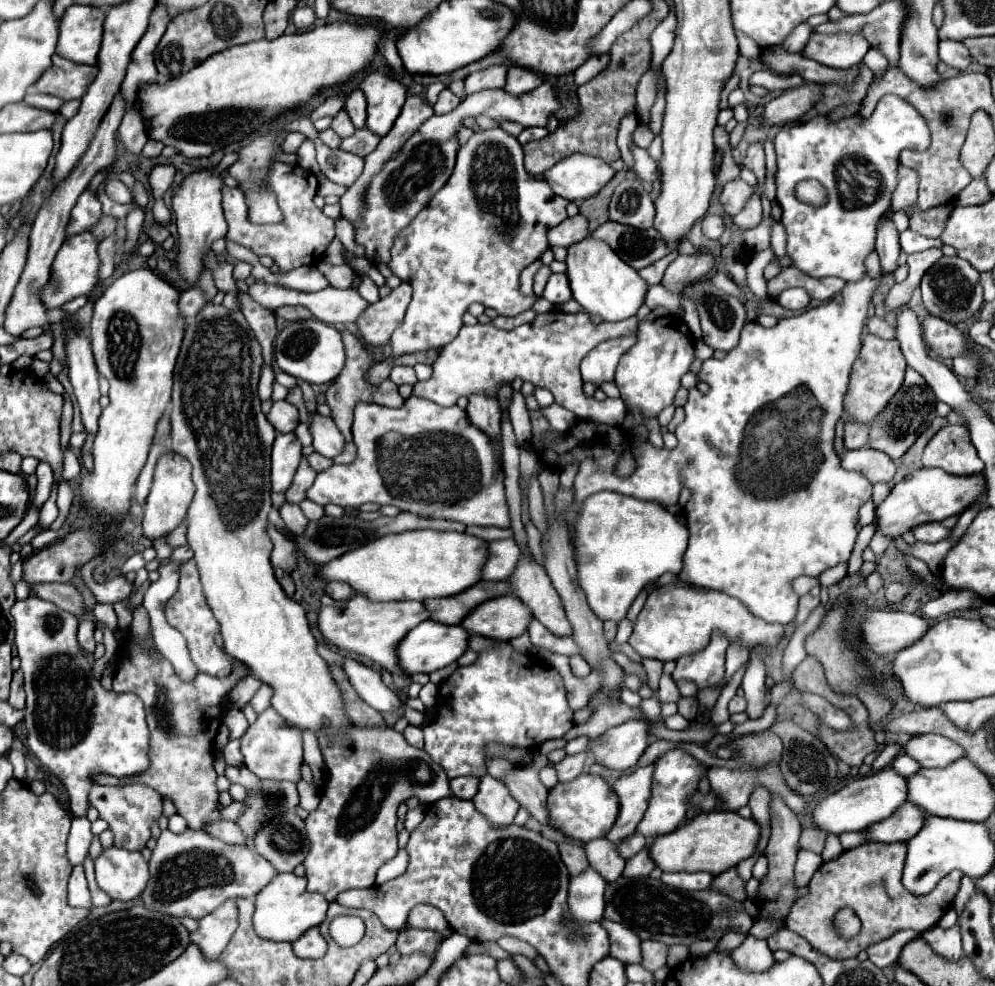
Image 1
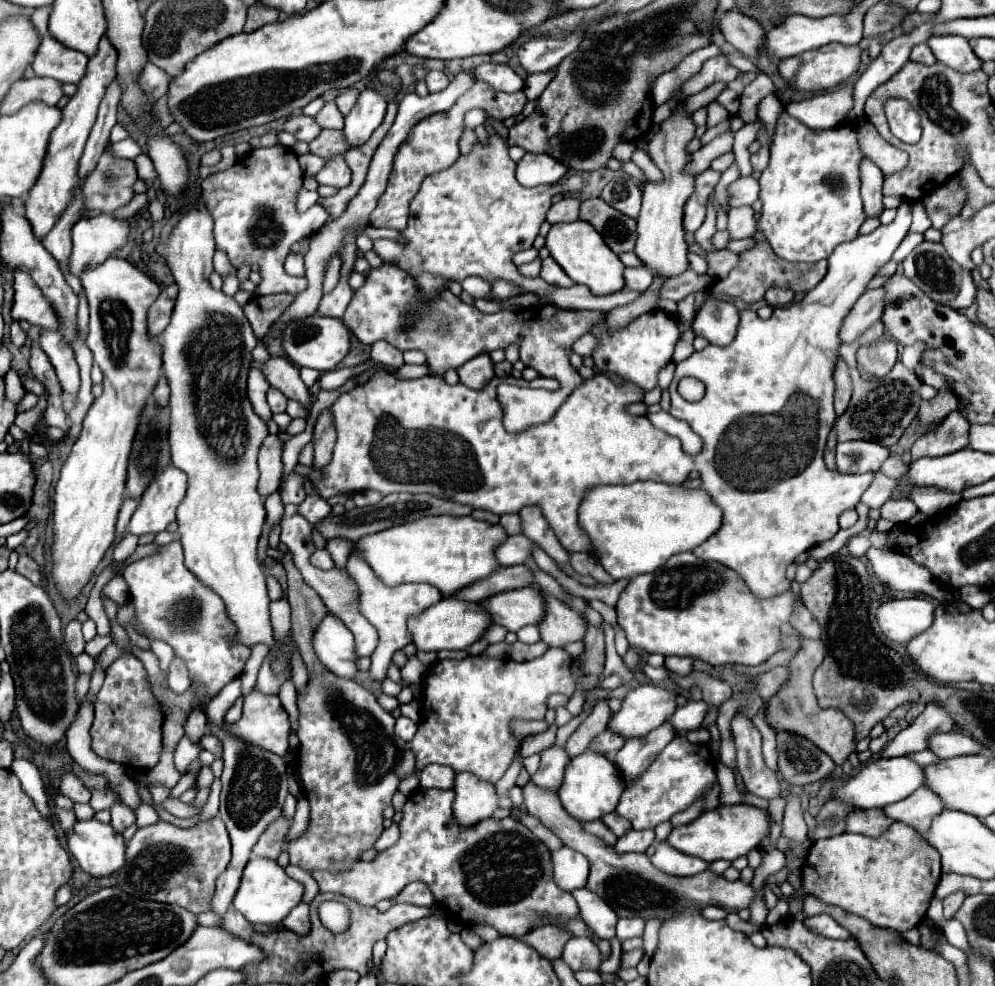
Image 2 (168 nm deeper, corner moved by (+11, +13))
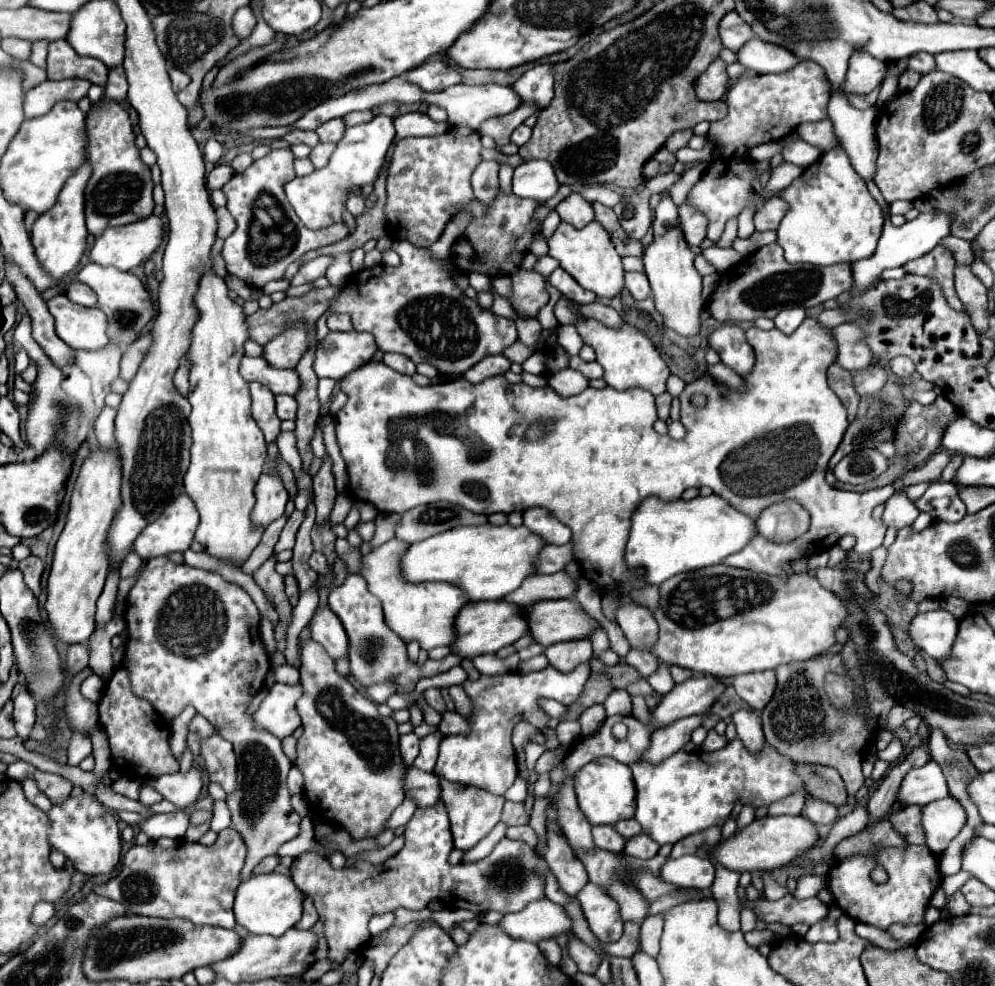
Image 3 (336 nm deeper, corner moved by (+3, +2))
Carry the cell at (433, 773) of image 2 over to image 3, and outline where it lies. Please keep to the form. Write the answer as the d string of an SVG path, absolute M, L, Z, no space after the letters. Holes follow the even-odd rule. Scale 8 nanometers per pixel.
M410 767L404 777L404 783L406 783L406 793L410 793L416 799L418 807L428 807L440 801L440 793L442 793L440 781L434 773L424 773L420 769Z

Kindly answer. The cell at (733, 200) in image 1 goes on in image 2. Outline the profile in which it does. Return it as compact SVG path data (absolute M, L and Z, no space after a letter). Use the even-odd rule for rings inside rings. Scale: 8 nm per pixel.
M752 176L740 178L740 180L732 182L728 188L728 204L732 208L752 206L758 200L758 196L760 196L760 184Z

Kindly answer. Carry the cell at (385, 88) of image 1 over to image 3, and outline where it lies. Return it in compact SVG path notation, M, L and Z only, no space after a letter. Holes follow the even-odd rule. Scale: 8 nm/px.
M376 115L370 123L348 127L344 139L338 143L330 163L312 175L296 177L286 185L286 197L294 207L296 215L308 229L322 229L334 221L342 221L342 211L346 207L348 189L352 185L362 187L378 179L378 169L384 163L386 151L394 139L394 121L386 115Z

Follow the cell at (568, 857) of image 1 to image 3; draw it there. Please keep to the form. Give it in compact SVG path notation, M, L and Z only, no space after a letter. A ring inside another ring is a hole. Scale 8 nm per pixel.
M522 825L522 827L508 827L506 831L506 837L508 839L520 839L520 841L526 841L528 845L536 847L538 845L538 835L534 833L534 829L530 825Z

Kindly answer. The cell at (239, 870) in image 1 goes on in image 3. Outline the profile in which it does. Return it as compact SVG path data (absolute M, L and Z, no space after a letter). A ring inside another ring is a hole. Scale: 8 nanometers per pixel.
M234 829L220 831L218 839L212 845L188 843L184 839L170 839L170 837L150 839L146 845L132 845L130 851L124 855L120 873L106 885L98 885L94 893L122 903L128 909L128 913L162 917L162 919L186 917L196 925L214 925L232 929L236 925L232 905L234 905L234 893L240 885L238 873L244 865L244 857L246 857L246 845Z

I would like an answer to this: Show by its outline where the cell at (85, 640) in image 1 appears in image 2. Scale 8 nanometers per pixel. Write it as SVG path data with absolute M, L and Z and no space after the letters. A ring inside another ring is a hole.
M72 620L66 630L64 630L64 642L68 646L68 652L72 656L78 656L84 652L84 638L82 638L82 630L80 630L80 622L78 620Z

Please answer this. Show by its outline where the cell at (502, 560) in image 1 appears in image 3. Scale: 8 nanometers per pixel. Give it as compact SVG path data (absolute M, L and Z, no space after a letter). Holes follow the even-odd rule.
M572 543L568 545L546 545L536 559L536 573L556 573L572 561Z

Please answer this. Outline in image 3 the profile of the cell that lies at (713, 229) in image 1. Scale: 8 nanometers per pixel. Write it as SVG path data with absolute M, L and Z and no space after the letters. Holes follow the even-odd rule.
M684 201L680 205L680 227L684 231L684 237L686 237L688 245L690 247L698 247L706 237L708 221L706 221L704 213L700 213L688 201Z

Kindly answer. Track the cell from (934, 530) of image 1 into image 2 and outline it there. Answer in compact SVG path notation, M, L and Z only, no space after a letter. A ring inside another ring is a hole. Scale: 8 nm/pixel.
M890 498L880 506L880 516L894 524L908 522L916 514L916 504L908 498Z

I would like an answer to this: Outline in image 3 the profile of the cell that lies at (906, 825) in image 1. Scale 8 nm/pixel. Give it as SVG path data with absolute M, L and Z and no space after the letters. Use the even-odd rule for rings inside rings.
M944 797L924 805L922 809L922 829L926 833L926 845L932 853L940 855L948 843L960 833L966 823L966 811L958 801Z

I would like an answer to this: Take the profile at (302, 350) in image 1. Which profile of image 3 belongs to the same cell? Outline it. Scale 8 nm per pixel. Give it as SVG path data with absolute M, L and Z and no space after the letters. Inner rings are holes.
M330 331L316 345L314 371L318 377L344 379L350 371L366 365L376 353L376 343L370 333Z

